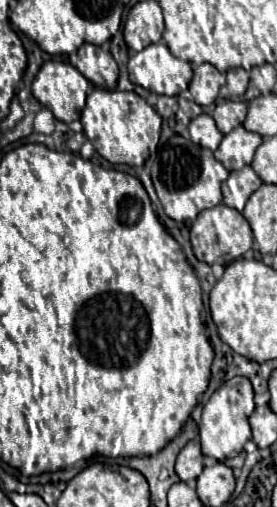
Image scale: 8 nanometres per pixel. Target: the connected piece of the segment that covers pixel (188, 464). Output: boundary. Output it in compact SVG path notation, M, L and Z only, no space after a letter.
M192 440L182 448L182 452L176 458L176 474L180 476L182 482L188 482L196 480L202 468L204 468L204 456L200 450L200 442Z

